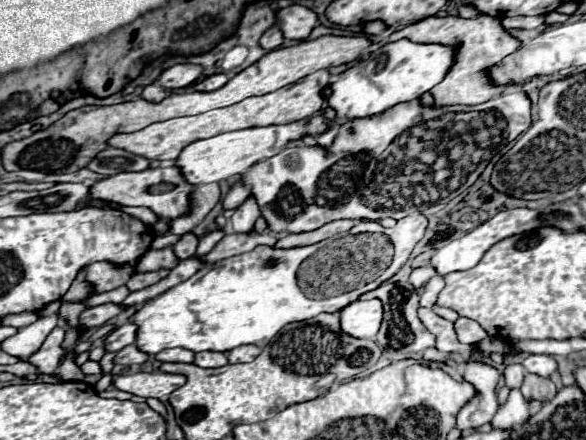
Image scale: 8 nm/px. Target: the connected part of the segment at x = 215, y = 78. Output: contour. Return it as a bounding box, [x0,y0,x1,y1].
[191,72,229,92]

